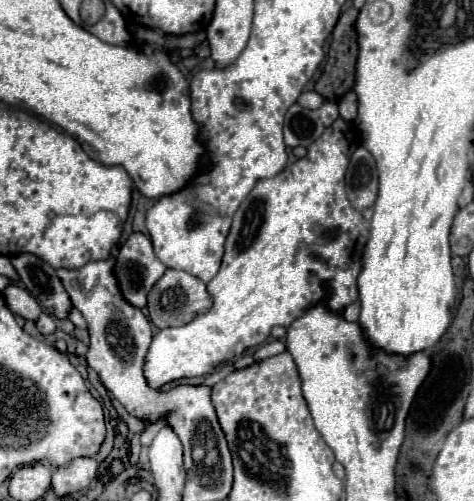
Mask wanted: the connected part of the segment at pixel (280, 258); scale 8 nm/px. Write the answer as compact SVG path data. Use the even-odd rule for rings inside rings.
M331 124L317 142L307 148L307 156L287 166L275 178L257 182L251 194L243 200L233 216L233 224L225 242L225 256L219 274L207 284L213 296L213 306L197 316L193 322L179 328L165 328L153 336L151 348L145 356L145 378L153 388L181 378L207 376L215 366L239 356L247 348L261 346L273 326L289 326L307 308L329 302L329 310L343 310L359 300L357 274L361 272L361 258L369 238L369 222L361 212L353 210L345 194L345 173L351 146L343 134L341 124Z

